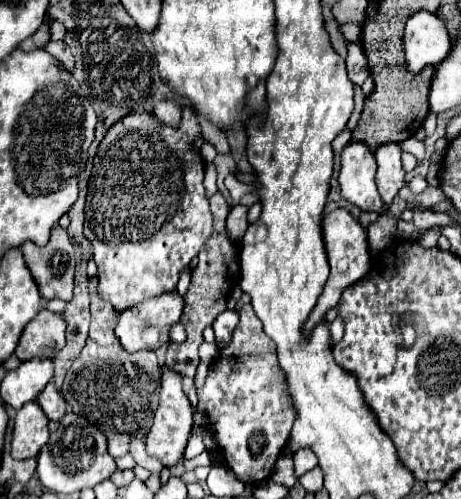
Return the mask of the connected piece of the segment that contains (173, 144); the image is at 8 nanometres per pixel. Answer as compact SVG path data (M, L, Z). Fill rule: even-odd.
M185 106L183 112L181 112L181 124L177 128L171 128L163 122L159 122L155 118L155 114L149 114L149 112L133 112L133 114L127 114L125 118L121 118L121 122L115 122L107 134L103 136L103 140L99 142L97 146L97 154L95 154L95 160L93 160L93 172L91 172L91 178L89 178L89 194L87 194L87 204L85 204L85 236L89 238L89 242L93 244L93 260L97 264L97 278L99 278L99 296L107 302L113 304L115 310L125 310L129 306L135 306L137 302L143 302L147 298L153 298L153 296L159 296L163 292L171 292L177 288L177 280L179 280L179 274L181 270L185 270L189 266L189 262L195 260L195 256L199 254L201 246L205 244L205 240L211 236L211 222L213 222L213 216L211 216L211 210L209 210L209 200L205 196L205 188L203 188L203 174L205 174L205 162L199 154L199 150L193 150L193 138L197 138L201 134L201 126L197 122L197 116L195 112Z

